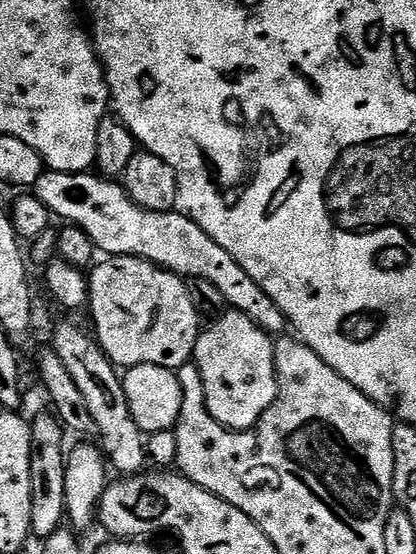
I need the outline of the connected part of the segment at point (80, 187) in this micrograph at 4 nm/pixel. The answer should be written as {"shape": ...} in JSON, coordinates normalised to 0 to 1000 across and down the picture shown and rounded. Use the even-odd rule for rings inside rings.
{"shape":[[[106,309],[79,350],[123,381],[125,392],[142,390],[163,406],[195,413],[240,457],[269,462],[327,462],[382,484],[397,484],[425,498],[462,505],[512,509],[531,531],[541,531],[548,551],[563,561],[584,563],[618,590],[644,603],[680,603],[692,597],[690,569],[579,487],[570,466],[550,458],[474,401],[440,388],[438,381],[361,383],[315,363],[315,352],[293,330],[238,314],[207,310]]]}

